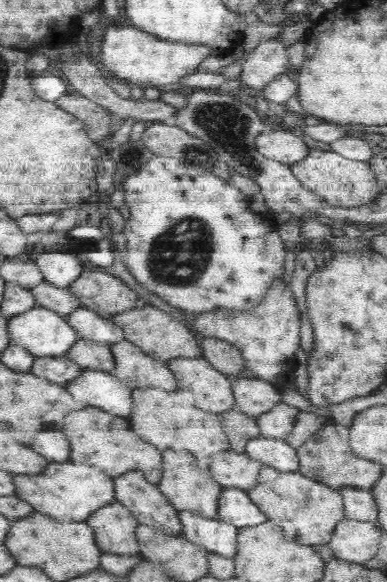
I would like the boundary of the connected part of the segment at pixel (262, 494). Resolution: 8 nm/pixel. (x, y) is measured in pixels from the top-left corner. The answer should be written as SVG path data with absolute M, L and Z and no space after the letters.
M264 466L254 487L247 489L246 493L269 519L278 519L286 529L288 539L296 539L300 544L314 546L329 543L336 524L346 518L339 490L308 479L300 472L282 473Z

